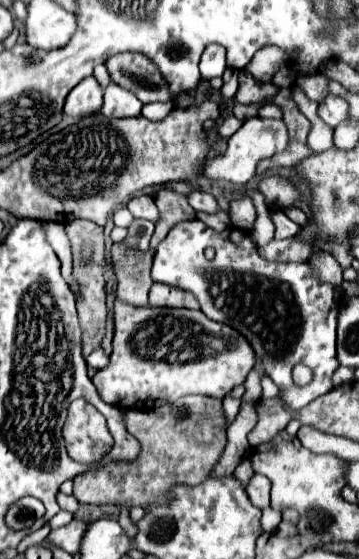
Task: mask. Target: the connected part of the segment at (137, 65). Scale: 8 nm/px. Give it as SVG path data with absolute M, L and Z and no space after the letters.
M117 54L111 56L105 66L111 80L131 90L141 102L171 102L169 88L149 58L139 54Z

